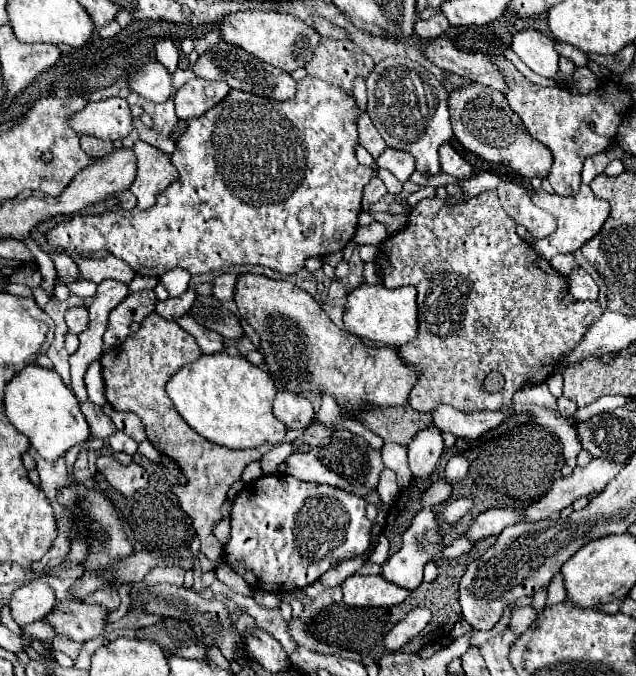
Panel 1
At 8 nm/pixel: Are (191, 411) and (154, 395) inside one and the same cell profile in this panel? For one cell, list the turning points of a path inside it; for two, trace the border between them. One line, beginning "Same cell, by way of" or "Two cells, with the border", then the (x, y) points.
Two cells, with the border (186, 366), (182, 367), (167, 382), (165, 386), (166, 393), (172, 400), (176, 411), (182, 416), (182, 419), (198, 435), (212, 443), (216, 443)

